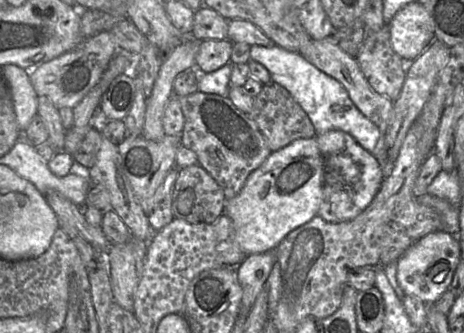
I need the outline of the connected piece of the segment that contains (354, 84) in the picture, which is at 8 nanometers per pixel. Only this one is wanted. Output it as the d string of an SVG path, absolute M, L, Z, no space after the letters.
M333 37L322 40L311 39L301 55L320 71L337 80L346 89L351 101L359 111L385 134L391 119L394 101L372 89L355 57L344 52Z

